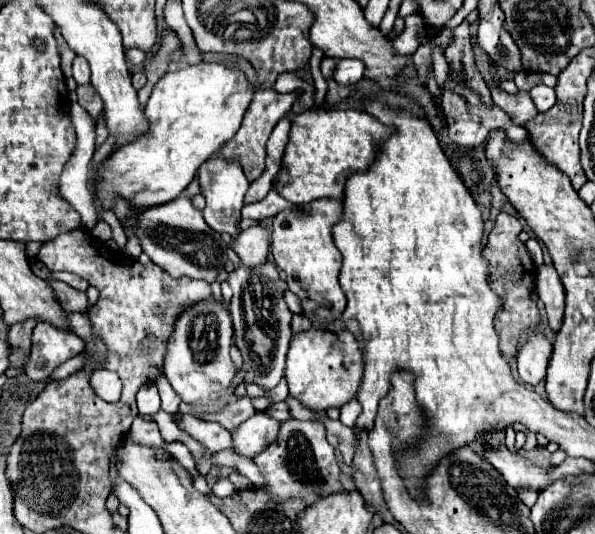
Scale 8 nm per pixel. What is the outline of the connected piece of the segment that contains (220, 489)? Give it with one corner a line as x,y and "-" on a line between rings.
221,479
221,481
217,481
215,485
213,485
213,495
217,495
217,497
231,497
233,493
235,493
235,487
233,487
233,483
229,481
229,479

